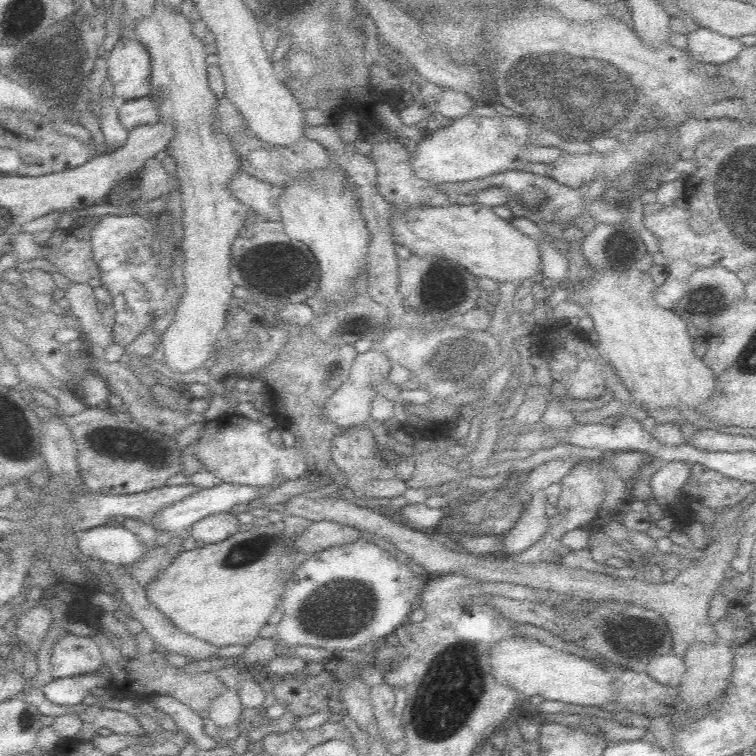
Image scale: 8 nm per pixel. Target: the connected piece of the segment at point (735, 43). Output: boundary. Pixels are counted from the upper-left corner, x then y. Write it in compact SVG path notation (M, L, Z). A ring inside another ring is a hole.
M699 27L687 35L686 50L698 62L721 65L736 58L745 47L739 38L722 36L713 30Z

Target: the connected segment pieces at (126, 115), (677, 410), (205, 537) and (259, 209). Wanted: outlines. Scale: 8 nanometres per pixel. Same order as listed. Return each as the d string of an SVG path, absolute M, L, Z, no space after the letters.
M149 96L123 101L118 106L120 122L125 130L160 121L158 109Z
M635 267L628 270L614 271L614 268L601 268L582 283L569 286L568 300L572 300L586 309L593 320L592 329L598 333L596 342L599 353L610 364L613 371L631 391L632 409L642 404L649 413L665 410L670 419L679 420L682 414L694 414L695 409L704 404L714 392L714 373L710 367L694 354L694 338L688 336L684 320L674 310L664 310L656 306L654 290L656 282L648 272Z
M230 511L213 514L195 522L190 534L202 544L214 544L222 542L238 531L240 516Z
M242 170L232 176L228 184L229 192L245 206L250 206L251 214L262 217L265 221L280 220L278 210L283 189L257 180Z

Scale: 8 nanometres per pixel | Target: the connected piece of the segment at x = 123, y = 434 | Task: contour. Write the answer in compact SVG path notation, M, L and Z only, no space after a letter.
M108 406L87 407L75 415L64 415L63 421L69 426L70 433L76 442L77 459L81 469L83 486L93 493L102 494L136 494L153 488L166 486L166 480L175 474L182 473L182 447L175 438L164 436L153 430L142 428L128 417L120 416Z

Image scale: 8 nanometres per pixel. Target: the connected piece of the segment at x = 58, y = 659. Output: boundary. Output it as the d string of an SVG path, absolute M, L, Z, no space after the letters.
M63 632L52 651L52 668L47 677L55 679L98 671L104 664L103 654L93 638Z

